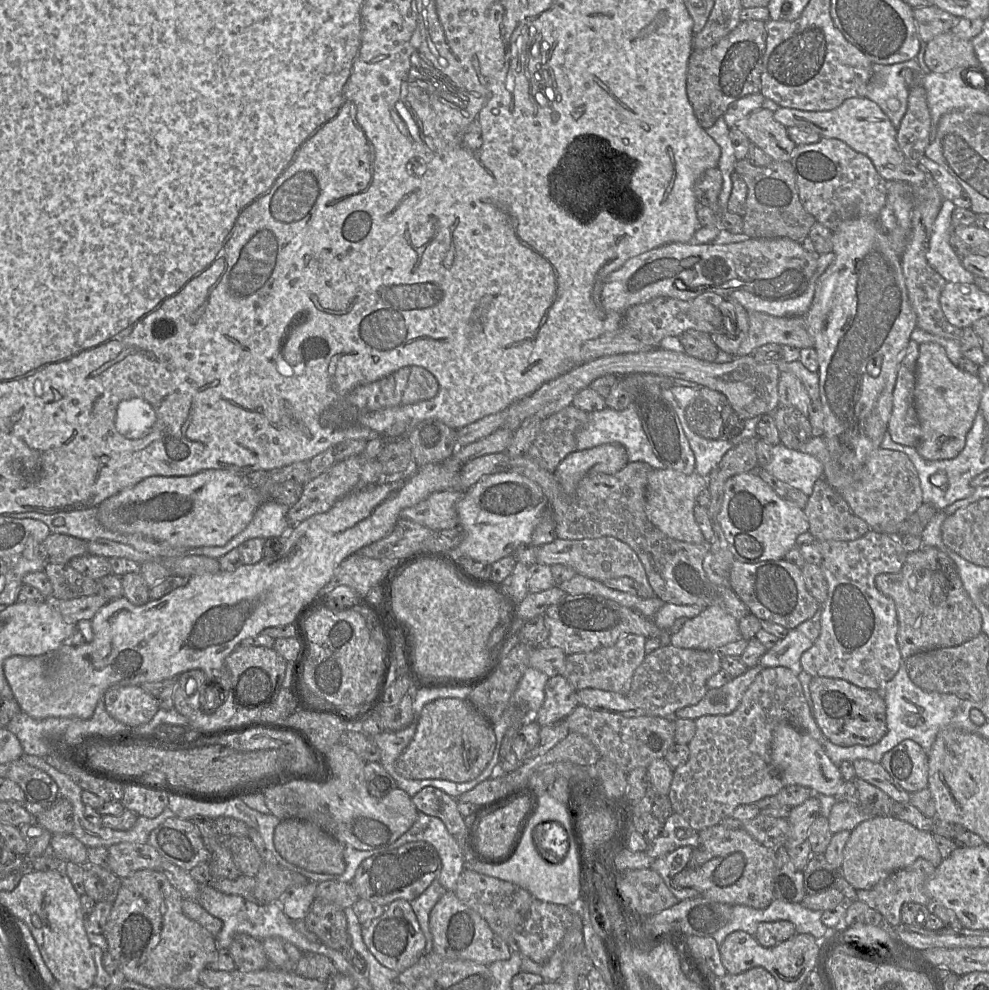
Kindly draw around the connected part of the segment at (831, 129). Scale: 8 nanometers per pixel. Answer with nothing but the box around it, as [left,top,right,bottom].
[773,97,927,185]

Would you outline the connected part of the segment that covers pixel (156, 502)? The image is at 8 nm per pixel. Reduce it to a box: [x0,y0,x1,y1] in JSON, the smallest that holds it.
[96,469,261,549]

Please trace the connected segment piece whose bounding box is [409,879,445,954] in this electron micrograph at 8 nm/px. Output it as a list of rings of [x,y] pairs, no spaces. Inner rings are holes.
[[[435,879],[420,896],[409,902],[425,936],[424,954],[431,952],[433,945],[432,934],[429,928],[430,912],[444,892],[445,890],[439,881]]]

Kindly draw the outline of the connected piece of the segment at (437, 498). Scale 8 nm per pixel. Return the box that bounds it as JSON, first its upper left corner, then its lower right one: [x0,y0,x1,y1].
[400,490,463,532]

